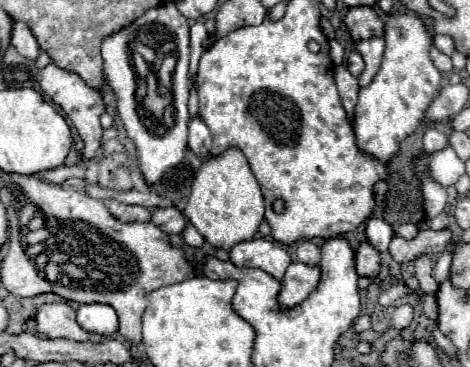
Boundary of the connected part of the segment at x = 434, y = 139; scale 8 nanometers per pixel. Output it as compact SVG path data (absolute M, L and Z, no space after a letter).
M428 128L426 134L424 134L424 152L426 154L432 154L432 152L438 152L440 148L446 148L446 136L440 134L438 130L432 130Z

